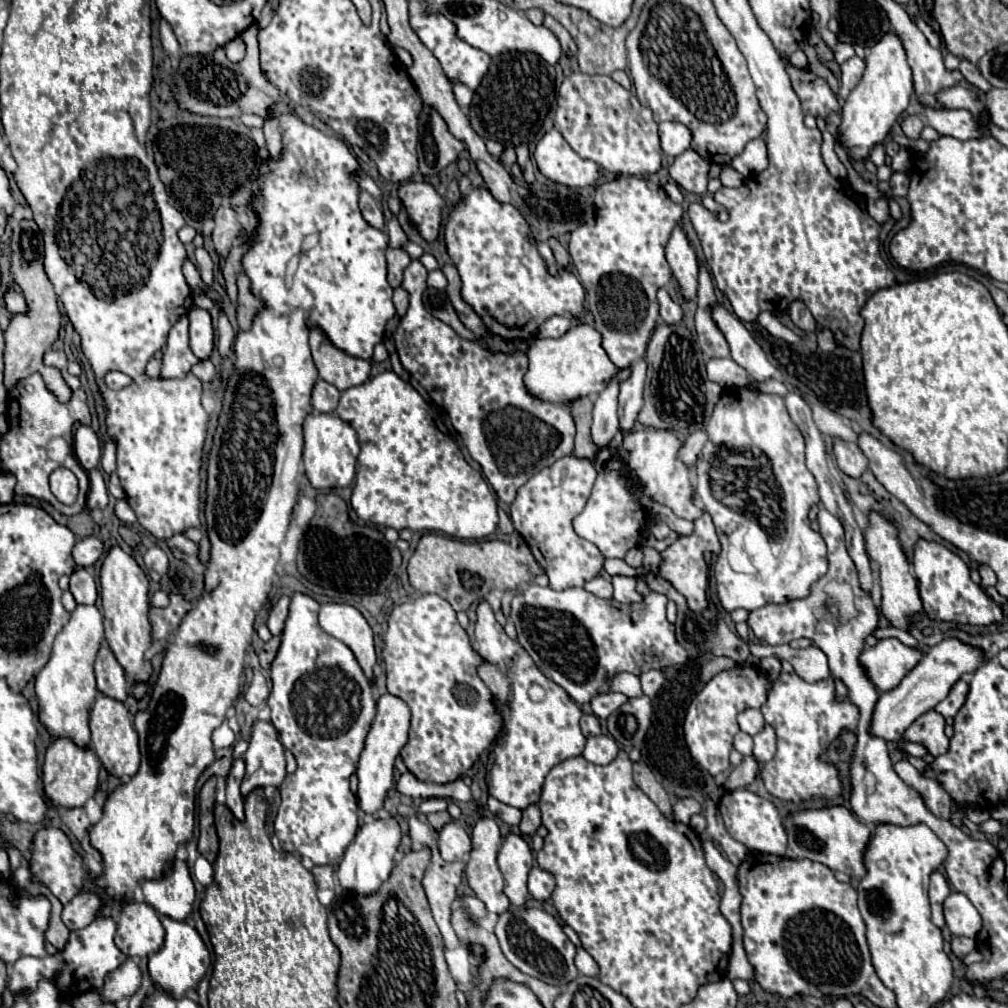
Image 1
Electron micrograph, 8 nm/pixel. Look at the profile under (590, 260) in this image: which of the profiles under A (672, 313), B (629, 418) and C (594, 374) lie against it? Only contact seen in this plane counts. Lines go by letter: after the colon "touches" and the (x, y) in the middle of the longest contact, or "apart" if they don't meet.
A: touches (657, 301)
B: touches (635, 360)
C: touches (602, 347)

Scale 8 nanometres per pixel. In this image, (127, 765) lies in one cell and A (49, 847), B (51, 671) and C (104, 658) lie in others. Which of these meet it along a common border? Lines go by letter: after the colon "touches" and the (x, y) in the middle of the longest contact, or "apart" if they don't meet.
A: apart
B: touches (88, 719)
C: touches (111, 697)

